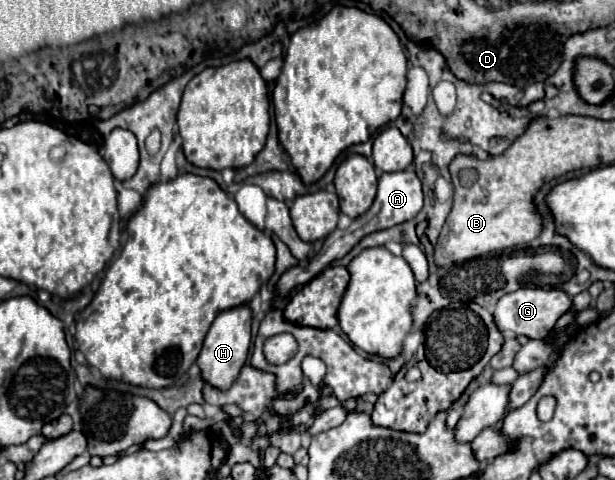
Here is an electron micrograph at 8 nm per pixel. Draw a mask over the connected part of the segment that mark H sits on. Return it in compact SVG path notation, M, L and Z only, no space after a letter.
M249 306L231 308L231 310L217 314L217 318L213 320L213 324L205 336L201 354L197 358L197 366L201 370L203 382L217 390L229 390L247 360L249 342L251 342L251 310L249 310Z

